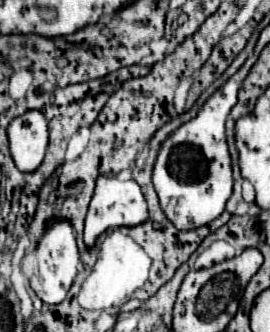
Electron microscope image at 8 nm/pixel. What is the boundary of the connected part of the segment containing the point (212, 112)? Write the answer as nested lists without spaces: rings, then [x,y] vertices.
[[[246,62],[244,68],[240,68],[218,92],[208,98],[198,116],[182,124],[160,148],[152,182],[164,214],[178,230],[194,230],[206,226],[224,212],[224,206],[232,194],[232,160],[226,144],[224,124],[236,104],[236,94],[250,66],[252,64]]]

